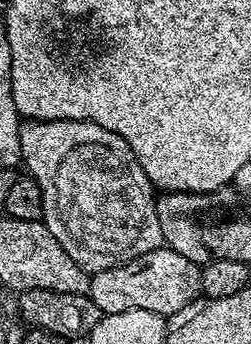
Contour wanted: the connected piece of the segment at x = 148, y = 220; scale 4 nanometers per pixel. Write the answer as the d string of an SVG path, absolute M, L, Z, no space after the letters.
M41 120L28 122L20 129L20 158L27 175L36 180L41 187L42 206L44 207L43 221L48 225L49 230L62 242L67 241L67 236L72 240L77 240L88 252L93 252L96 256L120 256L125 261L130 261L135 256L150 254L150 250L158 250L164 244L162 226L158 226L158 214L156 213L157 193L154 185L146 178L146 170L136 161L136 155L130 150L130 146L118 134L98 126L93 120Z

